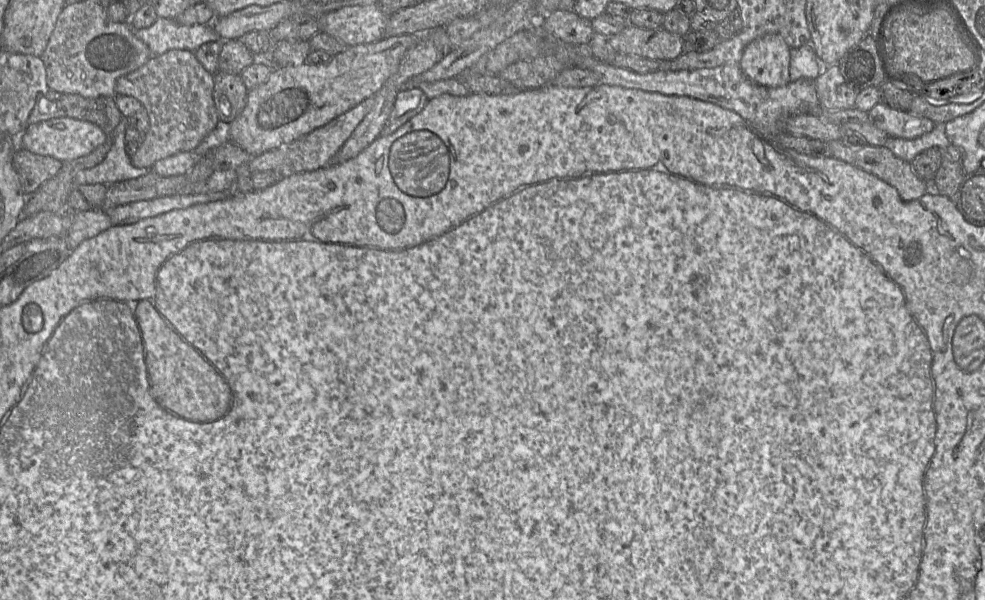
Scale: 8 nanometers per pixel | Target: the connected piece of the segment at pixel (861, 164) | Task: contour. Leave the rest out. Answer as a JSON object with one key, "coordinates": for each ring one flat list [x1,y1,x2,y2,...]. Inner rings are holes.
{"coordinates":[[842,140,825,143,828,146,830,156,860,168,890,184,897,190,903,201,916,200,931,190,931,183,920,179,913,171,910,163,898,158,884,146,848,147,844,145]]}

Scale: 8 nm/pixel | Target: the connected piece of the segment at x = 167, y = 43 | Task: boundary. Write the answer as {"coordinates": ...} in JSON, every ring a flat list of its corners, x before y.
{"coordinates":[[158,17,155,23,135,30,136,36,149,48,152,56,159,56,172,49,195,52,201,45,224,40,209,24,190,26,178,24,175,19]]}

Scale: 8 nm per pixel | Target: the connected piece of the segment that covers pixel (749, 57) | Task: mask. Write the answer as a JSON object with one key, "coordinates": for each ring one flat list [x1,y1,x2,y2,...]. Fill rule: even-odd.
{"coordinates":[[778,34,759,37,745,47,739,66,758,85,785,86,790,82,790,48]]}

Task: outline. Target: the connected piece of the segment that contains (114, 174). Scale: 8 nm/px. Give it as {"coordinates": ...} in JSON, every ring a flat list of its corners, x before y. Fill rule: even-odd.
{"coordinates":[[123,116,111,133,112,146,105,159,92,168,78,172,73,180,73,185,112,185,138,178,149,172,150,168,135,167,132,158,126,153,124,137,127,126,128,119]]}

